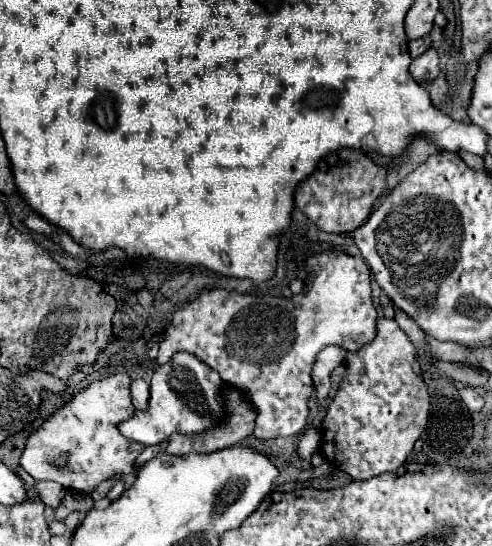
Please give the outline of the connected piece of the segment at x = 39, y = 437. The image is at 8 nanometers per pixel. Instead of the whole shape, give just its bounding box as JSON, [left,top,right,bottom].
[19,374,145,492]

